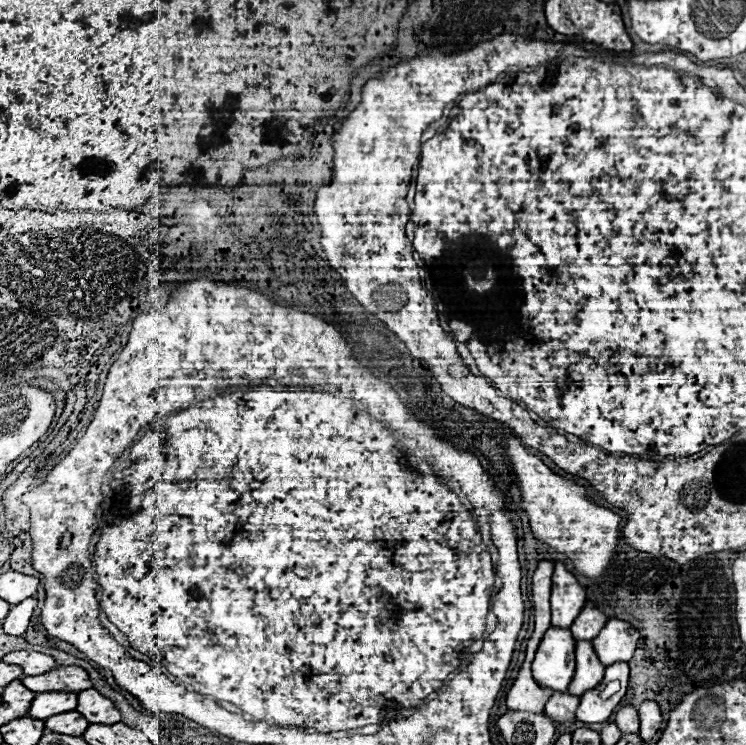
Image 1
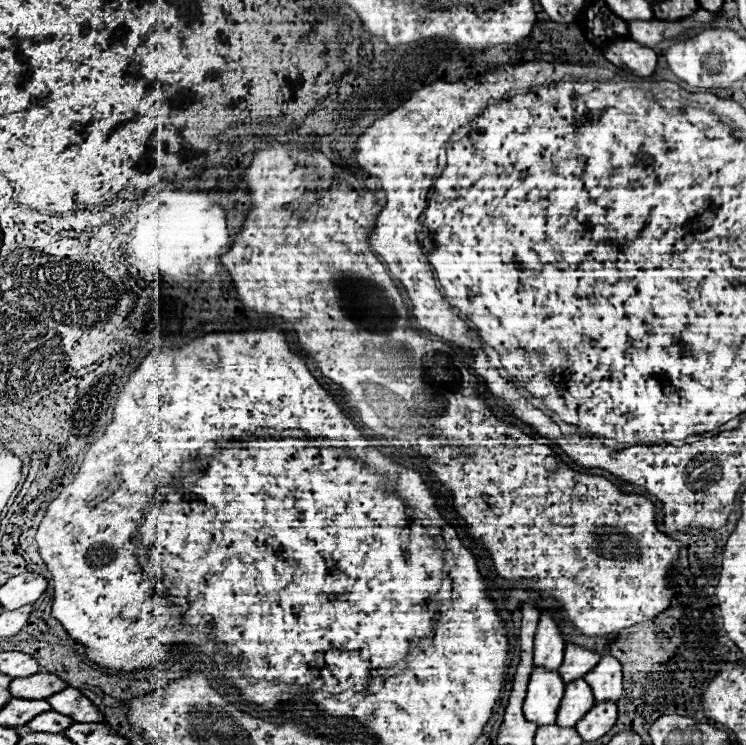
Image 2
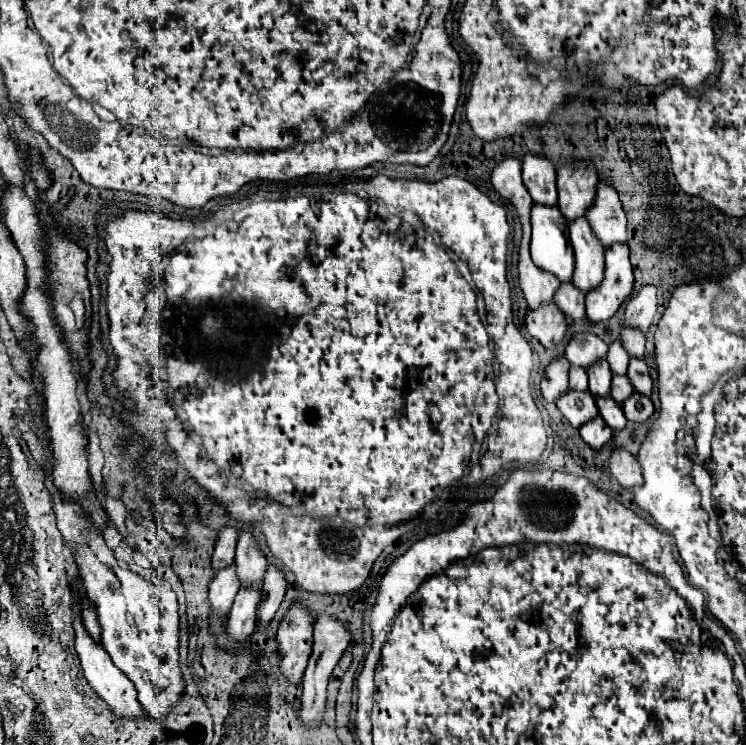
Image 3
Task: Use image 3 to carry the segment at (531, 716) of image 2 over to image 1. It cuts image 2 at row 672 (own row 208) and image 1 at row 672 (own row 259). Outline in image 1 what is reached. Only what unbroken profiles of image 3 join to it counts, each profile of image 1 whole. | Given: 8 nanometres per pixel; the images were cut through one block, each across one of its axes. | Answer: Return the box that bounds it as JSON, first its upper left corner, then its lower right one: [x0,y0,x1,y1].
[532,628,574,692]

